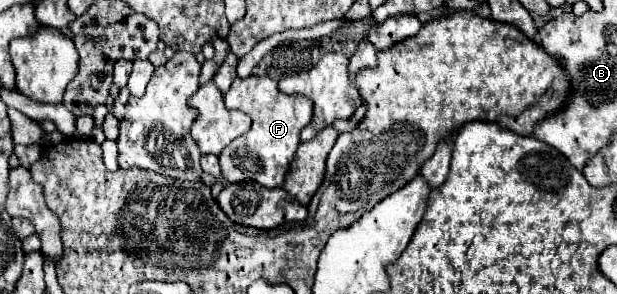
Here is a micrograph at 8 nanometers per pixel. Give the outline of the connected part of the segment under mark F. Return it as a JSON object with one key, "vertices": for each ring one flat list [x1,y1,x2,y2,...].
{"vertices":[[269,76,235,78,229,92,225,94,225,106,241,110,251,116,253,126,247,134,233,140,221,154,221,172,231,184,259,182,265,188,283,186,285,174,291,168,299,146,301,130,313,118,313,102,307,96,281,94,277,82]]}

